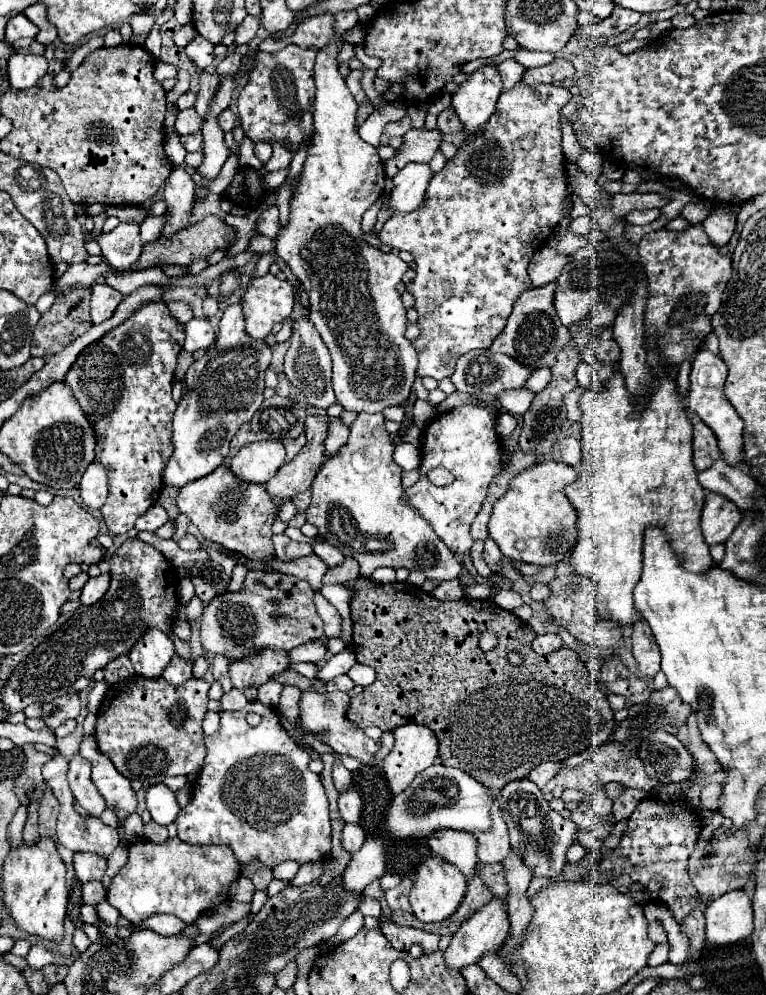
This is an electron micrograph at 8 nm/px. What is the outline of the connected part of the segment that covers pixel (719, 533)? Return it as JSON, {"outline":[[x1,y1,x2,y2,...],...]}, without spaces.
{"outline":[[708,493,702,509,702,533,708,545,724,543,740,523,740,509,718,493]]}

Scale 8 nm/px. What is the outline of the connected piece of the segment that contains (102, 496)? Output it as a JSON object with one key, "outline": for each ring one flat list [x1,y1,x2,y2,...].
{"outline":[[92,463,86,473,82,475,82,481,78,485,80,497,88,509,100,509,108,495,108,483,104,467,98,463]]}

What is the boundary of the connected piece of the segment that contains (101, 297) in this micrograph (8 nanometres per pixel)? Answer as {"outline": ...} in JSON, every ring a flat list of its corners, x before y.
{"outline":[[106,283,94,285,92,287,92,309,90,309,92,323,100,325,106,319,110,319,116,311,116,305,120,305,122,299,124,299,124,295,116,289,112,289,110,285,106,285]]}

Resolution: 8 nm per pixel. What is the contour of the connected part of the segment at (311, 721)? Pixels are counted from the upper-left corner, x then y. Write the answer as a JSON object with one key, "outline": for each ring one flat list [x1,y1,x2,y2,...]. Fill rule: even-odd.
{"outline":[[302,693,300,697,300,723,312,733,312,735,322,735,322,741,326,745,332,747,332,751,336,753,346,753,346,755,352,755,352,757,358,757,362,759,364,763,368,763,376,751,380,749,380,743,374,741,374,739,368,739,364,735,364,731,348,719,348,705,350,705,350,697,348,693,328,693,328,697,324,693]]}

